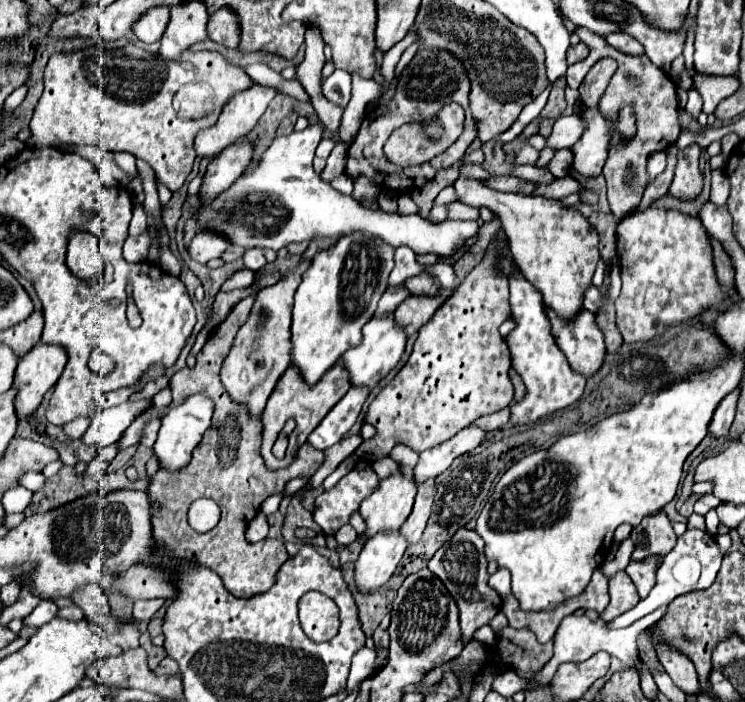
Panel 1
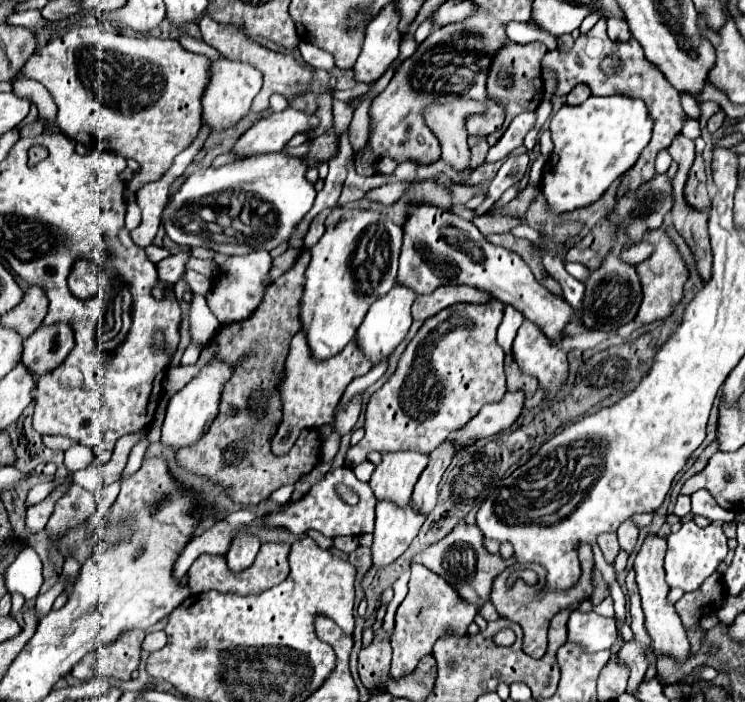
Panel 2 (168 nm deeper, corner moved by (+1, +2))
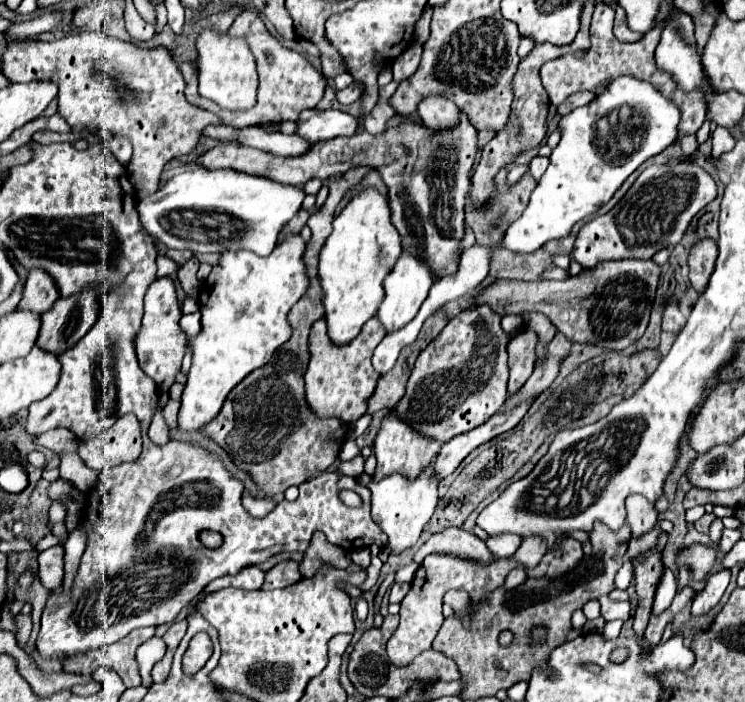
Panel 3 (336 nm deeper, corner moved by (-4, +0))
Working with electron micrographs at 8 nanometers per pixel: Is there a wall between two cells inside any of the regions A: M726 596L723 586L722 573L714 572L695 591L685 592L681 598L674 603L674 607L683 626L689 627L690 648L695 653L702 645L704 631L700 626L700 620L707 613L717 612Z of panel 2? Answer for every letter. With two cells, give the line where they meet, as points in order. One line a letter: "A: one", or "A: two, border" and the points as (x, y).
A: one

